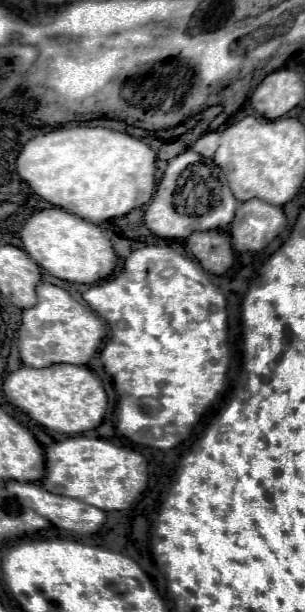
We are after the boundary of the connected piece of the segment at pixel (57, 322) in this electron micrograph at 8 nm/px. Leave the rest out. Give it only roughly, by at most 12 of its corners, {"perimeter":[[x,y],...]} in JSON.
{"perimeter":[[41,282],[23,310],[25,366],[87,364],[105,322]]}

